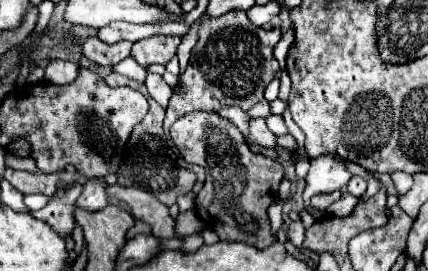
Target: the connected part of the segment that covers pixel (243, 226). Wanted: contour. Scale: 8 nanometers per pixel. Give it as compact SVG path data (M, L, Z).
M193 111L193 113L183 115L181 119L177 119L171 125L169 133L171 133L175 147L179 149L181 157L187 163L197 163L207 169L205 185L195 199L195 213L205 223L205 227L217 231L221 241L241 241L241 243L247 243L257 249L265 249L265 247L273 245L275 239L271 237L267 209L271 203L277 201L277 189L283 179L283 167L275 159L251 153L241 131L229 119L223 119L221 115L211 113L211 111Z

